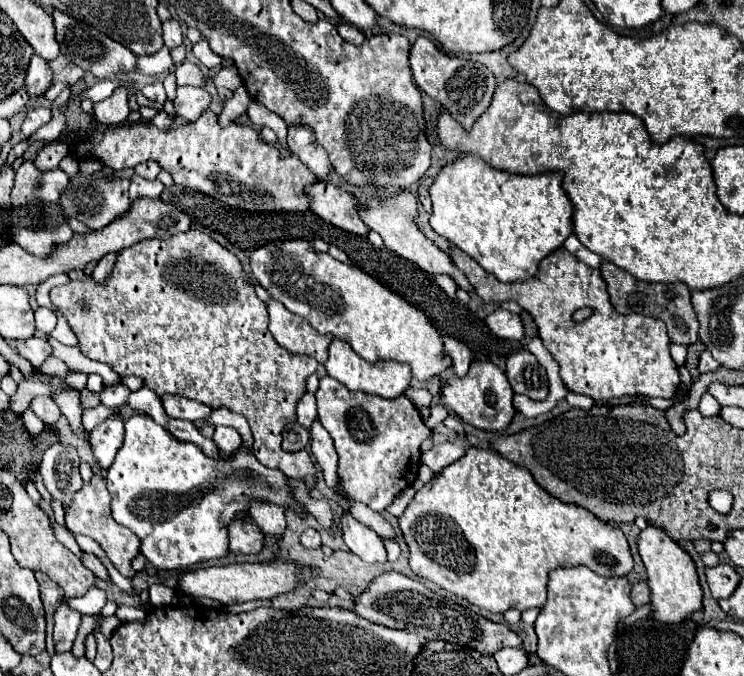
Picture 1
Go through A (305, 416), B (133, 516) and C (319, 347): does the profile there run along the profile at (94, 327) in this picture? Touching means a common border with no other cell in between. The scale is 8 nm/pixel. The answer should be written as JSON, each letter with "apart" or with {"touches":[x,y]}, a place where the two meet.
{"A":{"touches":[296,405]},"B":{"touches":[266,464]},"C":{"touches":[282,345]}}

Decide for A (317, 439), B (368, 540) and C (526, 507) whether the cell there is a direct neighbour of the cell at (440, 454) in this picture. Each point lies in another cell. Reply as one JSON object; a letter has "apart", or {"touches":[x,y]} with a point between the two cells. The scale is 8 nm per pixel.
{"A":"apart","B":"apart","C":{"touches":[454,461]}}

